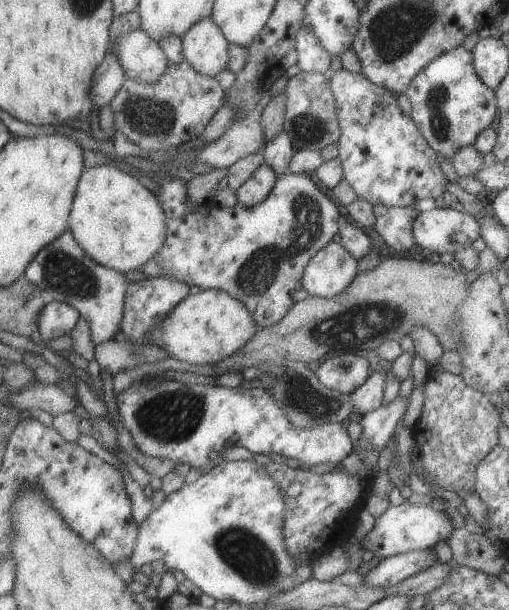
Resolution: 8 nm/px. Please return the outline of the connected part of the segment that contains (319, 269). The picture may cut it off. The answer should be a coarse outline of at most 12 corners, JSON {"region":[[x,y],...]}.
{"region":[[329,242],[304,267],[301,287],[330,298],[357,275],[357,260]]}

